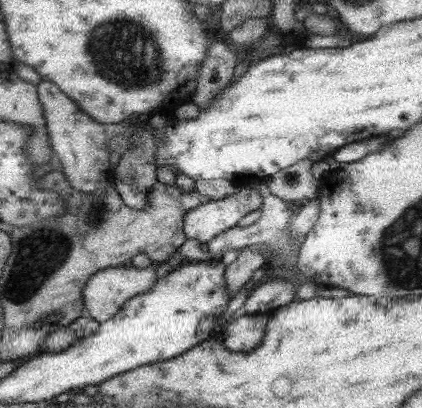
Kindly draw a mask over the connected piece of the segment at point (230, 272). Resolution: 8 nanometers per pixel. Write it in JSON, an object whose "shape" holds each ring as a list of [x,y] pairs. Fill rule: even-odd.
{"shape":[[[258,246],[242,248],[237,258],[225,267],[223,276],[229,299],[242,290],[253,270],[257,270],[264,263],[262,251]]]}

